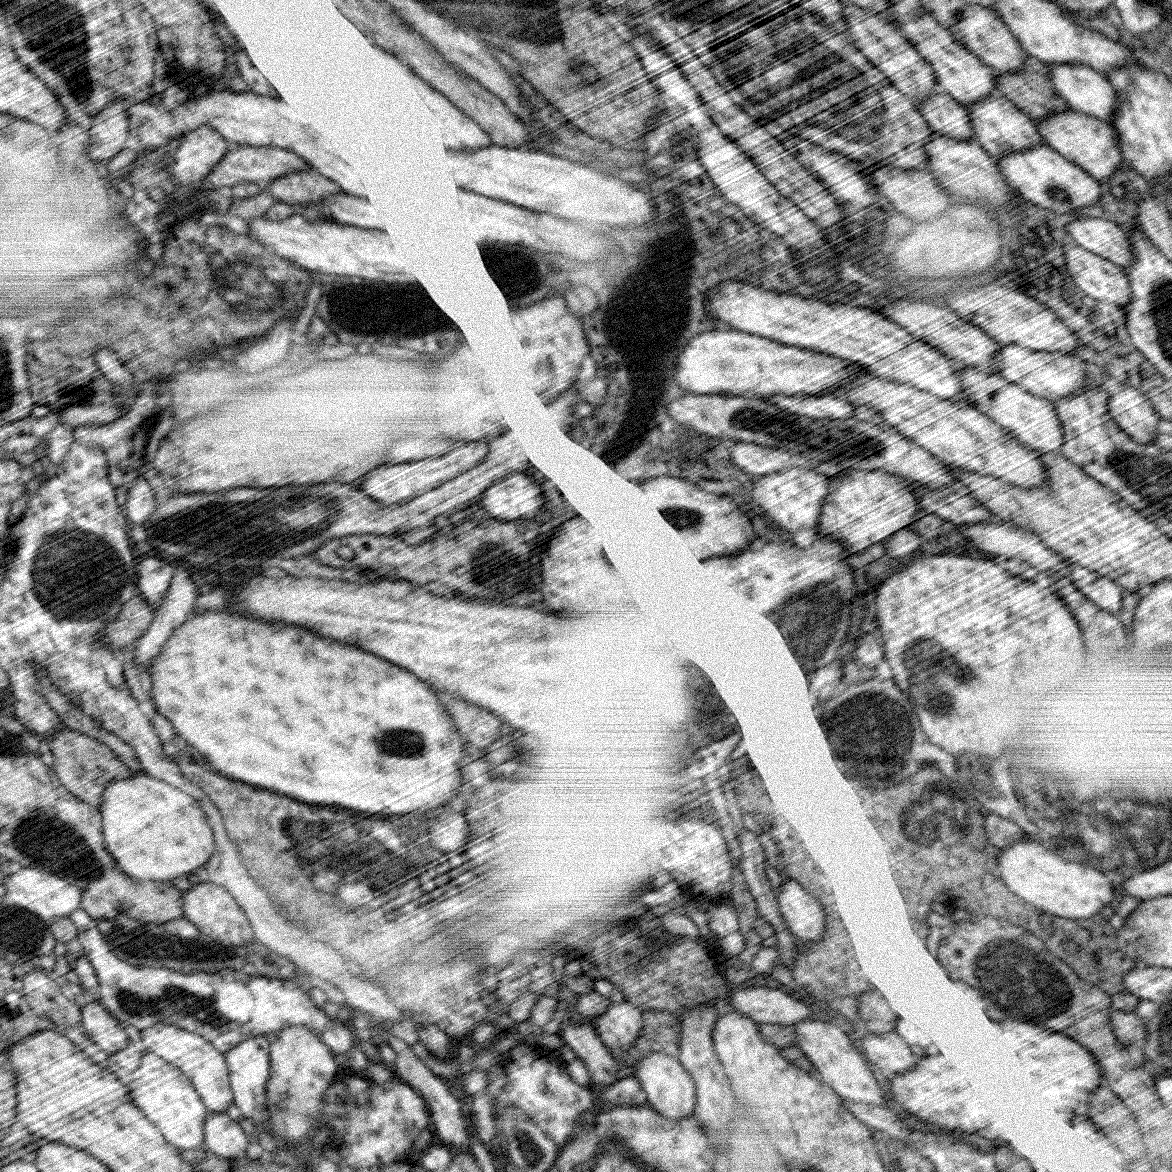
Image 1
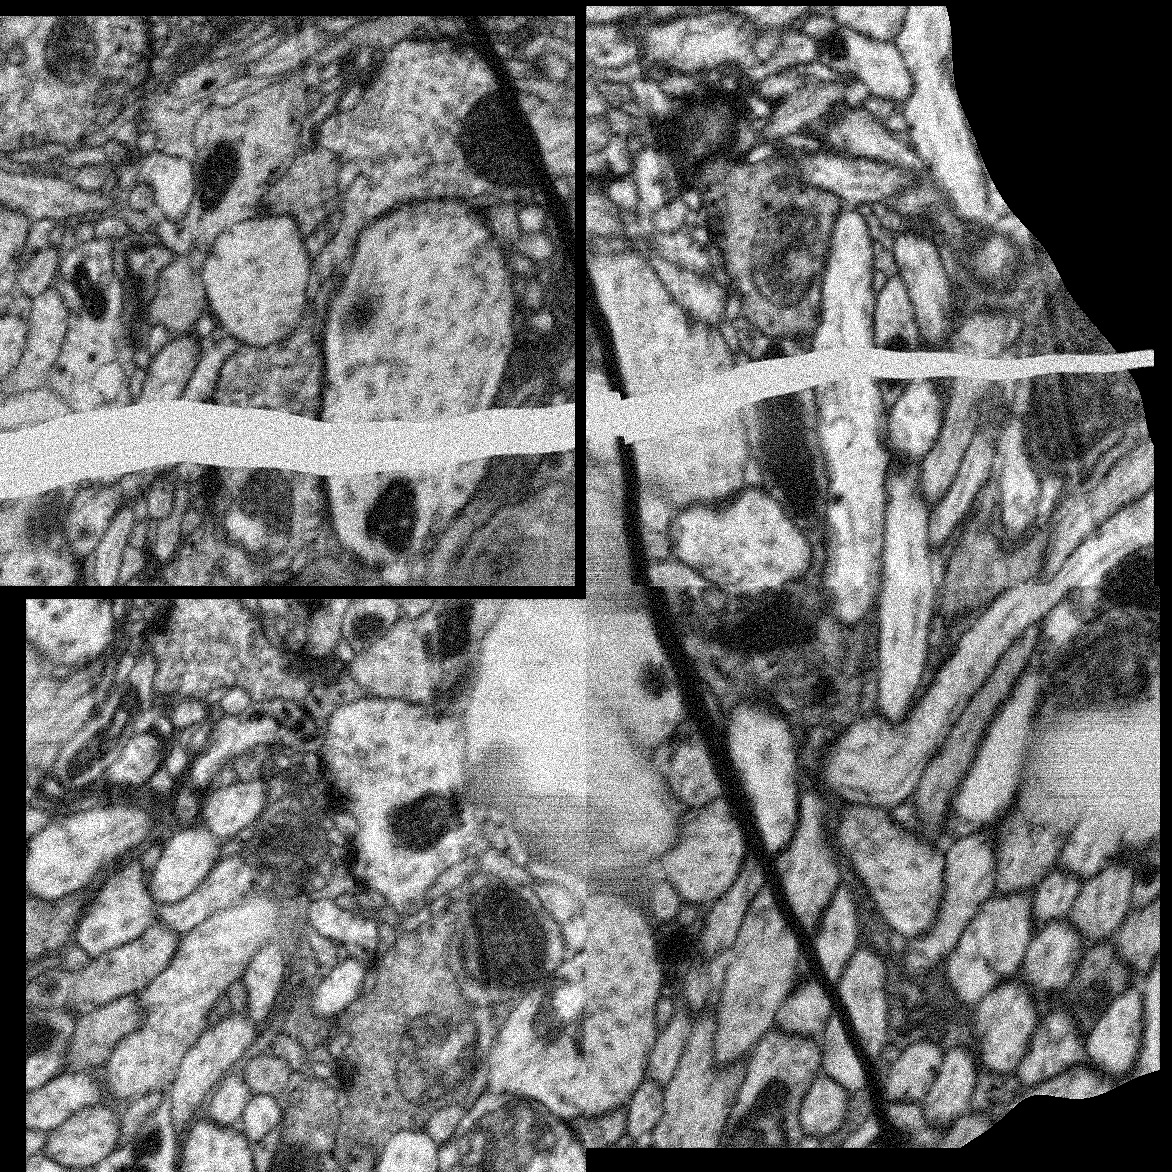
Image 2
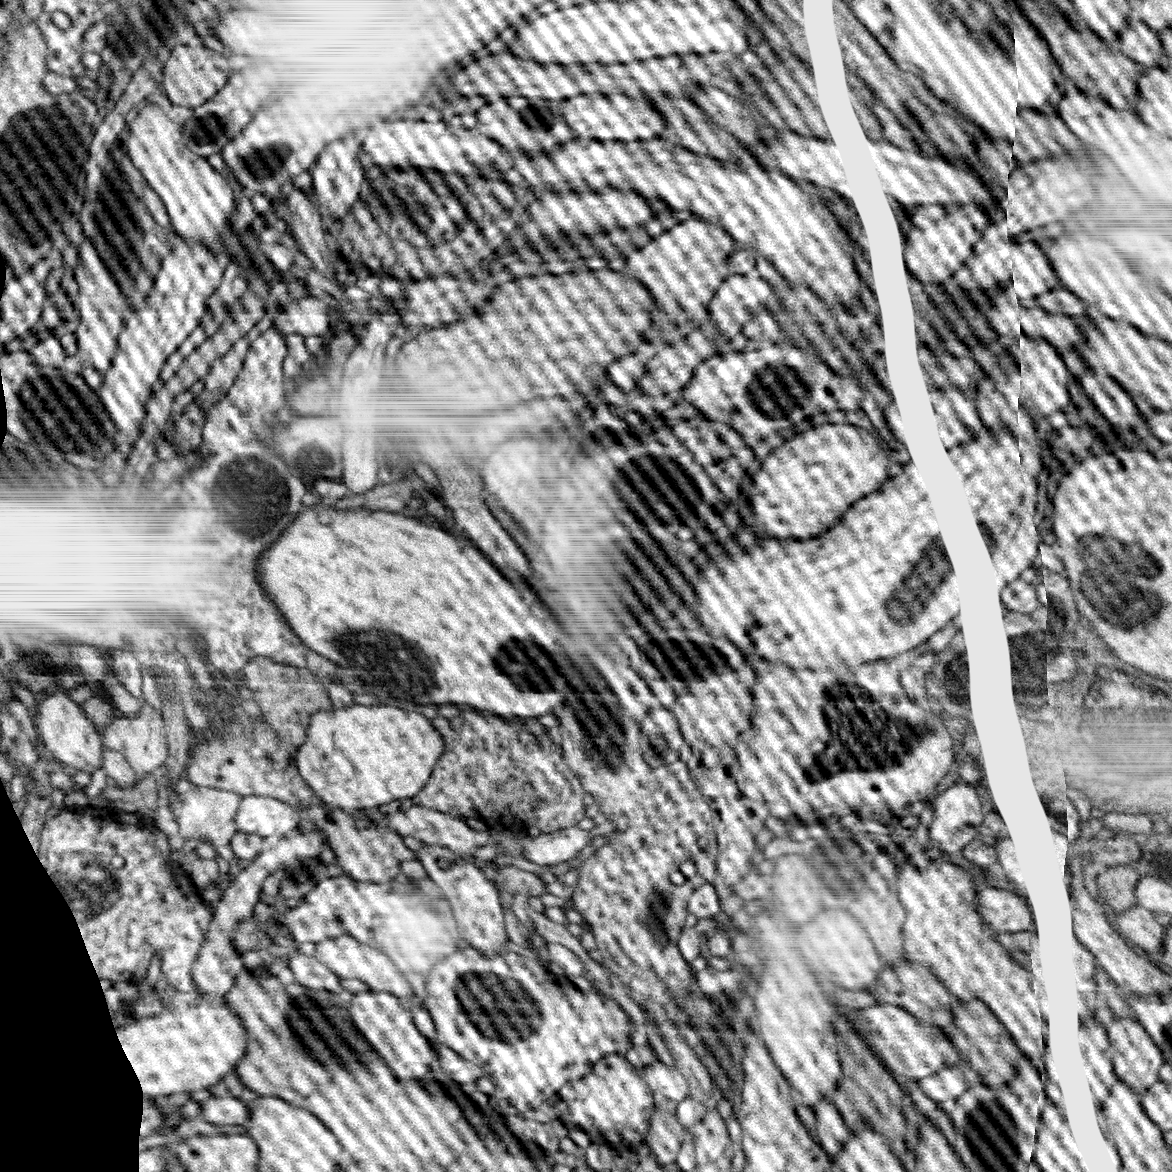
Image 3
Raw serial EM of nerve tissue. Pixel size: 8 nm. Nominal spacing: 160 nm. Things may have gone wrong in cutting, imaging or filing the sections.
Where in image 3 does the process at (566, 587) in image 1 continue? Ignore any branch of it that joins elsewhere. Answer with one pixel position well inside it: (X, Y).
(806, 487)

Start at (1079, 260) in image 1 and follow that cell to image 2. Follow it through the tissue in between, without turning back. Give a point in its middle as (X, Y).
(916, 1068)

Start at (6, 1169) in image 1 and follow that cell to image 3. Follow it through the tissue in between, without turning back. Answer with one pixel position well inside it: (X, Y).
(220, 1111)

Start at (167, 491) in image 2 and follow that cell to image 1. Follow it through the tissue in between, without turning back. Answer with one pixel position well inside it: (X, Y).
(143, 945)

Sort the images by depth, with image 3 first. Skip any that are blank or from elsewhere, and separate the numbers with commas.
3, 2, 1

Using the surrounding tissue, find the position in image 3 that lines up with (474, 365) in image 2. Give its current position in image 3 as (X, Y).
(462, 569)

